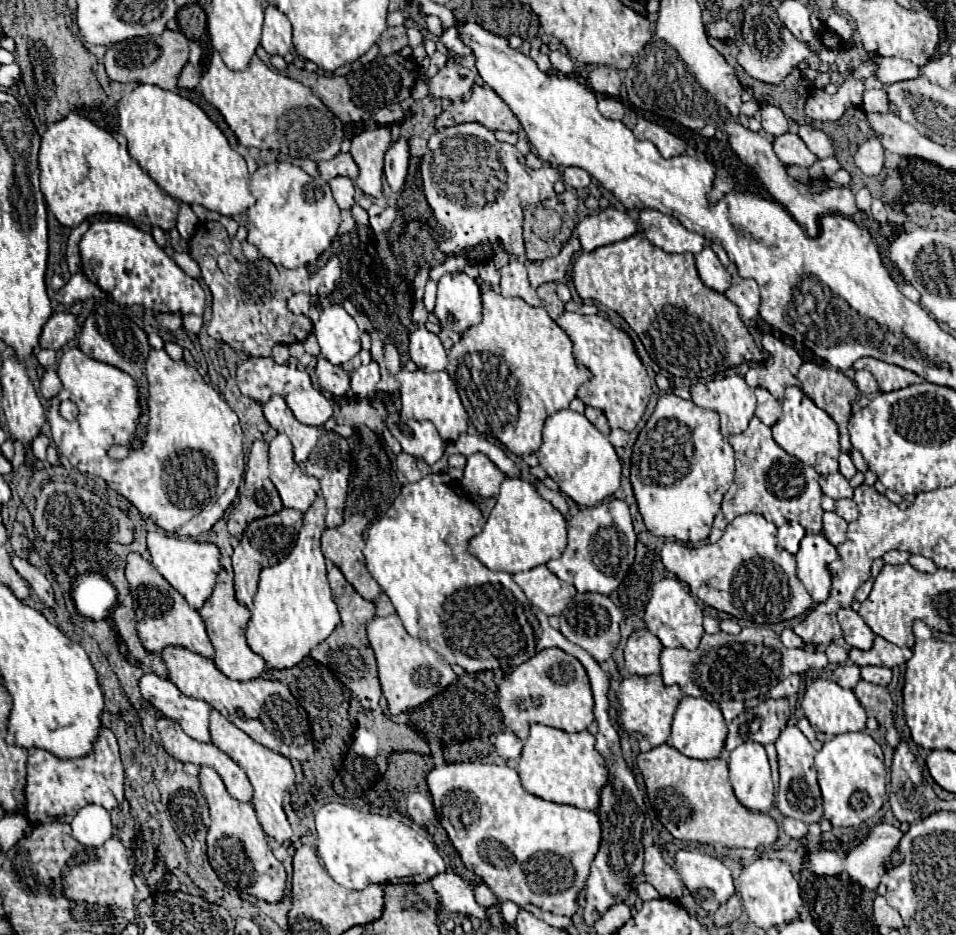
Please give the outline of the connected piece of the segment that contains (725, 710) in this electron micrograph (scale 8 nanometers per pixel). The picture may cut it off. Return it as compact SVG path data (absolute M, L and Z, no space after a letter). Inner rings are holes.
M730 699L730 701L722 701L720 703L720 711L722 711L726 723L730 723L734 717L738 717L744 710L744 703L740 701L732 701Z

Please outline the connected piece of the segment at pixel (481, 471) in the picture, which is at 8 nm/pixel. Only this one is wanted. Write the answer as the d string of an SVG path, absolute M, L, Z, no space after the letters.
M474 453L464 467L462 485L478 497L496 497L504 479L506 475L486 455Z

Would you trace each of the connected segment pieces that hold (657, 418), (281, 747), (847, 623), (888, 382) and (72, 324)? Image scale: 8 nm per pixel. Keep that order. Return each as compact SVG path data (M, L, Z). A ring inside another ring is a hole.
M672 393L662 395L632 453L630 483L646 529L656 537L682 543L706 541L732 477L734 449L720 433L718 413Z
M166 647L160 653L162 661L168 667L168 679L186 695L210 703L212 709L220 711L230 723L250 735L256 743L288 757L306 761L314 753L312 731L306 711L290 693L288 685L268 679L250 679L250 681L232 681L220 673L212 659L206 659L184 647Z
M840 609L838 623L840 623L844 639L850 647L856 647L856 649L870 649L872 647L872 641L876 635L872 633L872 629L862 621L862 617L856 611Z
M862 357L854 363L854 369L866 369L870 371L880 389L882 391L894 391L894 389L902 389L902 387L908 387L908 385L914 385L914 383L922 383L924 379L908 369L902 369L898 365L890 365L886 361L880 361L880 359L872 359L872 357Z
M54 313L42 329L40 347L60 351L74 337L76 337L76 317L70 313Z

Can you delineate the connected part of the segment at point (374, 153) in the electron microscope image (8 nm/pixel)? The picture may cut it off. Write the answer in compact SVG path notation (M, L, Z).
M376 127L362 131L352 139L350 155L356 161L360 175L356 185L368 197L382 197L382 159L392 143L390 127Z

